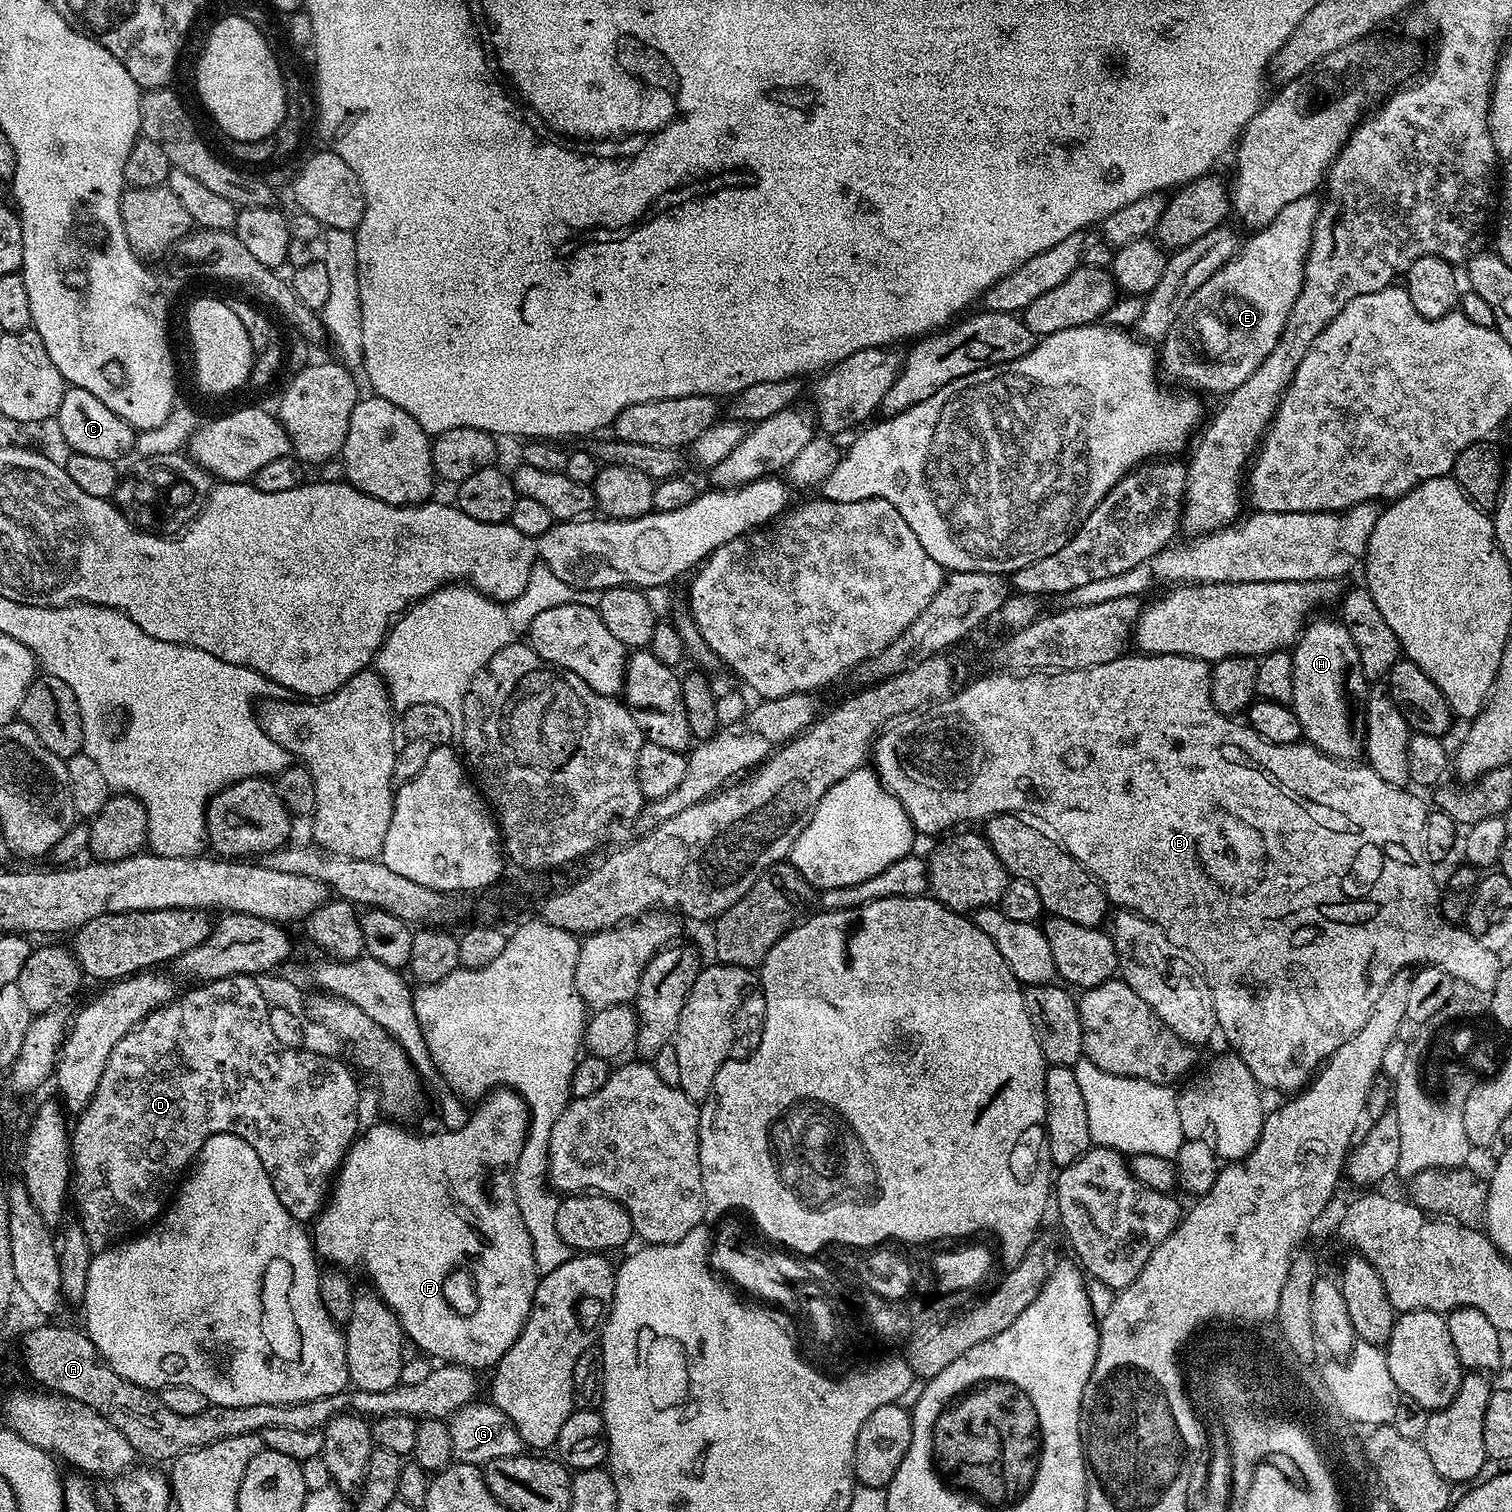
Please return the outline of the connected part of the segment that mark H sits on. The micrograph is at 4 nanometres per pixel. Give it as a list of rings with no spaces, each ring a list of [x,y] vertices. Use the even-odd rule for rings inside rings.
[[[1336,618],[1305,623],[1291,658],[1294,698],[1290,707],[1296,713],[1303,739],[1333,761],[1359,761],[1356,759],[1364,756],[1363,714],[1369,685],[1350,630]]]

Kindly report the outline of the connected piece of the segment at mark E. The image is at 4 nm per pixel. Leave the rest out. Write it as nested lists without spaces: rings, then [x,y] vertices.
[[[1315,195],[1297,198],[1290,206],[1282,206],[1278,214],[1274,214],[1274,222],[1265,228],[1253,231],[1249,240],[1243,241],[1239,252],[1230,262],[1226,262],[1194,294],[1188,296],[1186,306],[1182,306],[1182,314],[1174,318],[1174,326],[1166,334],[1159,349],[1158,356],[1162,361],[1162,376],[1172,384],[1185,384],[1185,389],[1196,394],[1209,392],[1212,396],[1223,398],[1228,393],[1238,390],[1262,362],[1266,362],[1266,354],[1274,350],[1282,330],[1286,326],[1286,318],[1302,290],[1304,281],[1304,263],[1310,250],[1314,222],[1318,218],[1321,201]]]

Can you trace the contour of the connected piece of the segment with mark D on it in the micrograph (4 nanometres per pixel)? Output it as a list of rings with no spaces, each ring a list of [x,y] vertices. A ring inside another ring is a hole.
[[[227,976],[221,980],[210,980],[197,983],[192,987],[194,989],[186,993],[185,996],[183,993],[179,998],[170,1001],[168,1004],[164,1004],[158,1010],[154,1010],[146,1019],[144,1019],[144,1021],[137,1024],[136,1027],[131,1028],[126,1036],[122,1038],[122,1042],[118,1042],[118,1046],[114,1046],[114,1050],[110,1054],[110,1062],[106,1062],[106,1070],[102,1070],[102,1078],[98,1082],[98,1090],[94,1090],[90,1102],[84,1107],[83,1112],[75,1117],[74,1127],[70,1132],[70,1168],[74,1173],[74,1198],[76,1194],[76,1204],[80,1207],[78,1223],[80,1229],[84,1231],[84,1237],[88,1239],[89,1248],[93,1250],[103,1250],[109,1247],[113,1242],[119,1241],[121,1238],[127,1237],[129,1234],[143,1229],[145,1226],[151,1225],[153,1221],[165,1211],[166,1205],[169,1203],[170,1190],[168,1194],[168,1186],[174,1183],[176,1178],[178,1180],[185,1169],[193,1163],[193,1160],[197,1153],[200,1152],[200,1147],[203,1143],[211,1141],[213,1138],[220,1138],[223,1136],[228,1138],[246,1138],[246,1142],[250,1142],[250,1146],[254,1146],[254,1150],[258,1150],[258,1158],[262,1162],[262,1166],[266,1166],[266,1174],[270,1174],[270,1182],[278,1194],[278,1202],[282,1202],[282,1206],[286,1206],[286,1210],[293,1218],[301,1222],[312,1222],[320,1215],[320,1210],[324,1207],[326,1197],[330,1192],[330,1181],[335,1177],[341,1162],[344,1161],[344,1155],[348,1153],[348,1149],[352,1146],[352,1141],[356,1139],[362,1128],[362,1123],[360,1124],[360,1088],[356,1085],[357,1073],[353,1071],[347,1063],[344,1065],[342,1061],[335,1060],[332,1056],[323,1056],[320,1052],[306,1052],[307,1050],[301,1050],[299,1048],[287,1049],[286,1046],[282,1046],[282,1043],[274,1038],[273,1031],[270,1030],[270,1022],[268,1021],[268,1011],[270,1007],[267,1000],[262,998],[262,992],[258,988],[256,979],[256,976]]]

